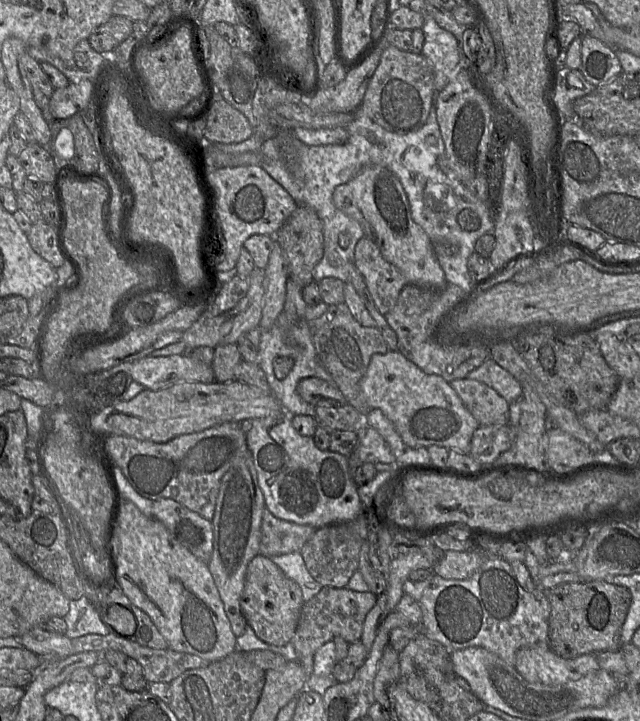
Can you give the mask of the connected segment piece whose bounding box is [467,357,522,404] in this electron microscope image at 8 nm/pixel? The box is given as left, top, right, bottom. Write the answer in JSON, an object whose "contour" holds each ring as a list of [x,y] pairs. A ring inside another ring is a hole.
{"contour":[[[492,357],[471,371],[467,378],[476,380],[493,388],[509,404],[522,394],[522,386],[507,370],[502,368]]]}

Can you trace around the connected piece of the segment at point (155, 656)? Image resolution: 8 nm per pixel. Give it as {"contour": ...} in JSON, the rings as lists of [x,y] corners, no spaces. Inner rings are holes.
{"contour":[[[109,633],[107,635],[99,634],[87,634],[85,636],[71,639],[72,642],[72,654],[80,653],[84,651],[96,651],[105,652],[106,650],[117,650],[137,660],[143,668],[144,677],[149,682],[167,682],[170,683],[173,679],[180,676],[187,670],[202,668],[209,665],[211,662],[202,659],[199,656],[177,652],[167,649],[153,649],[129,640],[126,637],[122,637],[116,633]]]}

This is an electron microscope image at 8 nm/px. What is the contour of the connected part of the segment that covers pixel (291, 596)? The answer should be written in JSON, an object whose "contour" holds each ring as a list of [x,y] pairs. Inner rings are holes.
{"contour":[[[258,554],[249,562],[240,608],[257,638],[274,646],[289,643],[296,631],[303,603],[299,585],[288,578],[271,558]]]}

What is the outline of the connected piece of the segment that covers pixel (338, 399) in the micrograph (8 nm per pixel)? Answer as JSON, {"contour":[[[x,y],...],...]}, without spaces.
{"contour":[[[309,377],[302,379],[297,385],[299,396],[313,406],[343,406],[346,403],[344,395],[337,386],[326,381]]]}

